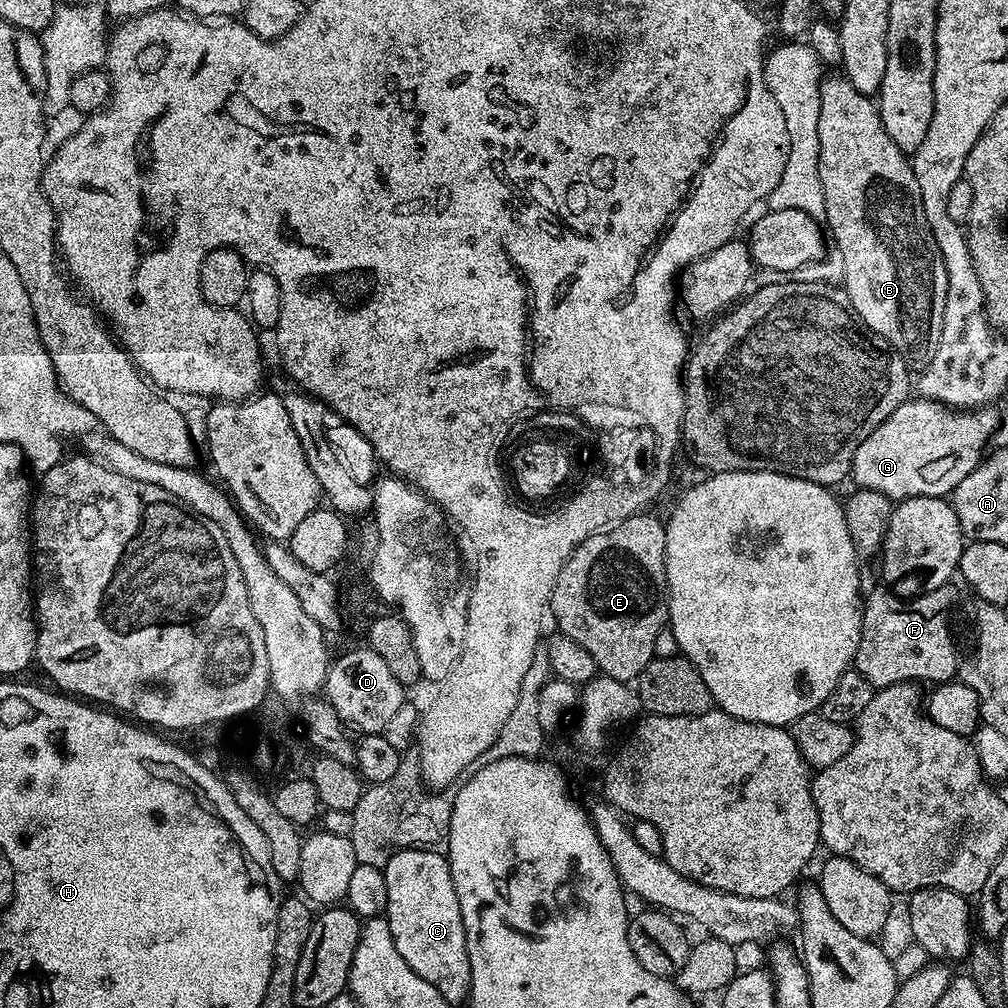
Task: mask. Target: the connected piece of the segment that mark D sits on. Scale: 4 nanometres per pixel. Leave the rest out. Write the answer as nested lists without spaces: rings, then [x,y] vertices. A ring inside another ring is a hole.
[[[367,646],[356,648],[353,652],[344,652],[337,660],[335,657],[331,661],[323,691],[328,703],[345,725],[353,729],[361,728],[359,731],[364,734],[383,733],[387,722],[406,702],[405,685],[400,684],[394,674],[390,674],[386,662],[382,662],[375,650]]]

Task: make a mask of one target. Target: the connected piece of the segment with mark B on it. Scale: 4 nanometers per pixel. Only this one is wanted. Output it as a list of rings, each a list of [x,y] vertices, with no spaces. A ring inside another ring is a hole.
[[[840,74],[830,77],[827,75],[821,79],[818,140],[818,174],[823,192],[822,220],[831,239],[833,236],[837,246],[840,247],[837,248],[838,254],[845,266],[845,276],[842,283],[844,292],[850,298],[850,302],[854,302],[854,310],[862,318],[862,322],[866,322],[866,326],[870,330],[874,330],[882,338],[886,338],[886,342],[892,345],[904,357],[905,361],[911,362],[913,365],[916,363],[917,366],[926,365],[930,362],[930,358],[934,358],[934,350],[938,350],[938,338],[942,338],[942,310],[946,310],[946,266],[942,262],[942,254],[938,252],[938,242],[934,242],[934,234],[930,234],[926,213],[922,211],[922,192],[919,189],[918,178],[914,175],[911,161],[907,153],[895,145],[894,140],[886,133],[877,103],[871,97],[861,94],[847,77]]]

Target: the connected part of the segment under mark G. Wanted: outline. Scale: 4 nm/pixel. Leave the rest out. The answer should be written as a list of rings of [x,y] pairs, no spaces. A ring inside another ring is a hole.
[[[909,398],[858,446],[852,459],[851,483],[856,488],[884,492],[894,502],[915,496],[947,497],[984,459],[999,425],[999,411],[992,406],[953,410],[934,400]]]

